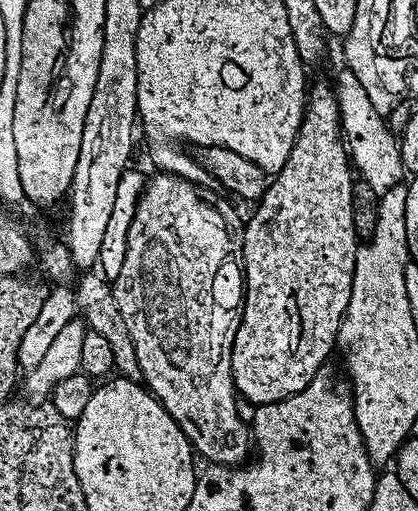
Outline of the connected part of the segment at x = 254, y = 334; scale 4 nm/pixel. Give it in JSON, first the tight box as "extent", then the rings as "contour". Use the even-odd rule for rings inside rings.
{"extent":[230,83,360,405],"contour":[[[318,83],[309,88],[306,97],[306,109],[302,113],[302,123],[298,126],[298,135],[294,139],[292,149],[288,153],[288,161],[269,180],[266,192],[257,200],[254,216],[245,220],[242,228],[242,253],[240,263],[244,268],[244,298],[240,308],[240,318],[236,337],[232,345],[230,358],[230,372],[234,378],[234,390],[243,400],[255,405],[275,403],[281,399],[291,399],[293,395],[300,394],[305,387],[323,370],[322,367],[329,357],[330,351],[335,350],[338,342],[338,330],[342,324],[342,316],[348,309],[348,301],[352,297],[352,277],[354,276],[354,262],[360,246],[360,240],[353,229],[352,195],[353,183],[352,164],[348,148],[342,133],[342,115],[338,112],[338,96],[334,93],[333,86]]]}

